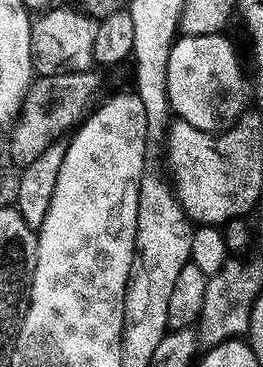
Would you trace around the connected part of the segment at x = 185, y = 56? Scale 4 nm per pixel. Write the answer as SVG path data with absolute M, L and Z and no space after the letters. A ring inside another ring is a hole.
M225 34L208 37L187 35L179 38L170 50L166 88L171 108L177 116L184 116L185 122L201 131L221 133L233 127L247 110L242 67L238 64L233 45L226 38Z

